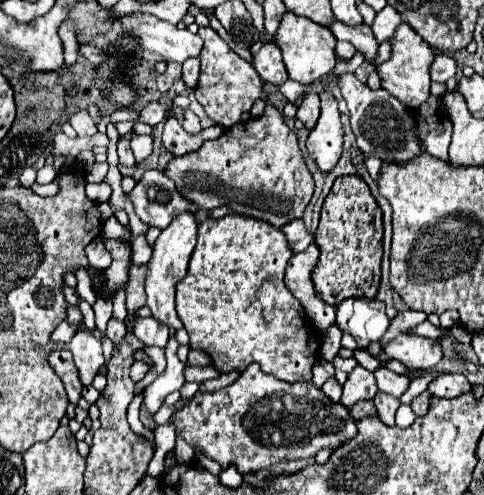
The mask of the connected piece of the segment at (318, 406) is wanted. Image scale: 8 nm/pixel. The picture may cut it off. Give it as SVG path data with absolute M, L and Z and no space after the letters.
M248 366L230 386L196 396L172 416L190 446L200 446L222 468L236 466L240 474L256 472L270 464L296 458L314 458L320 448L334 450L354 438L356 422L342 404L332 402L312 382L282 382Z

